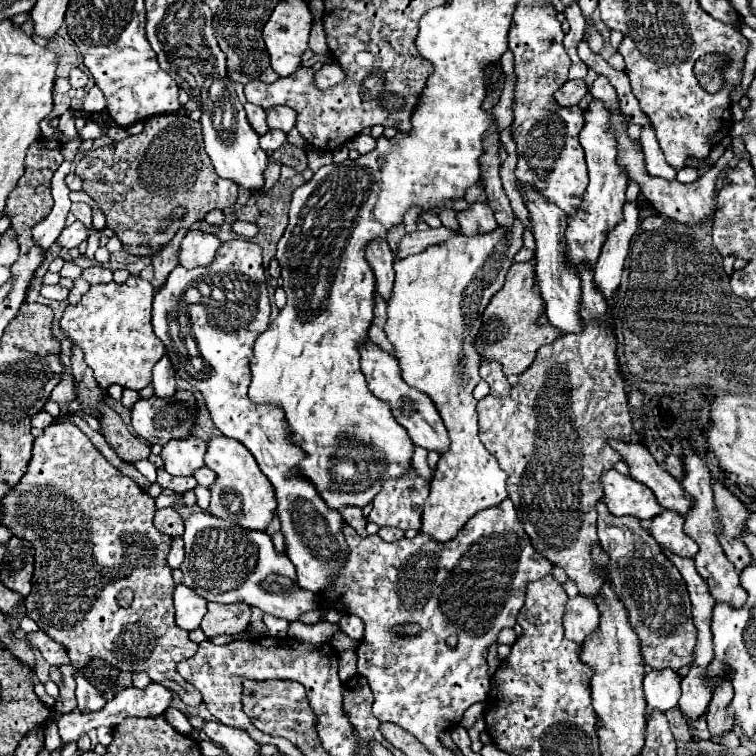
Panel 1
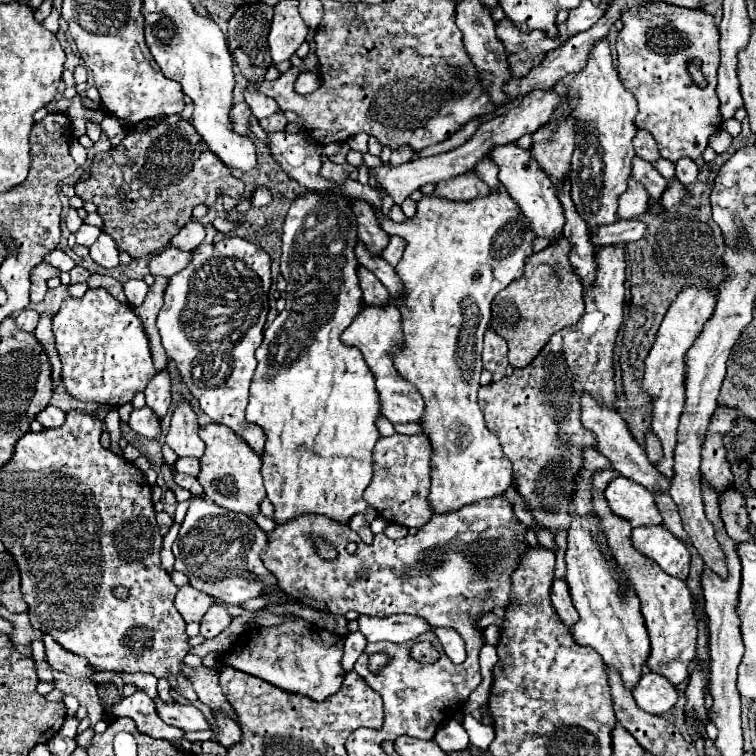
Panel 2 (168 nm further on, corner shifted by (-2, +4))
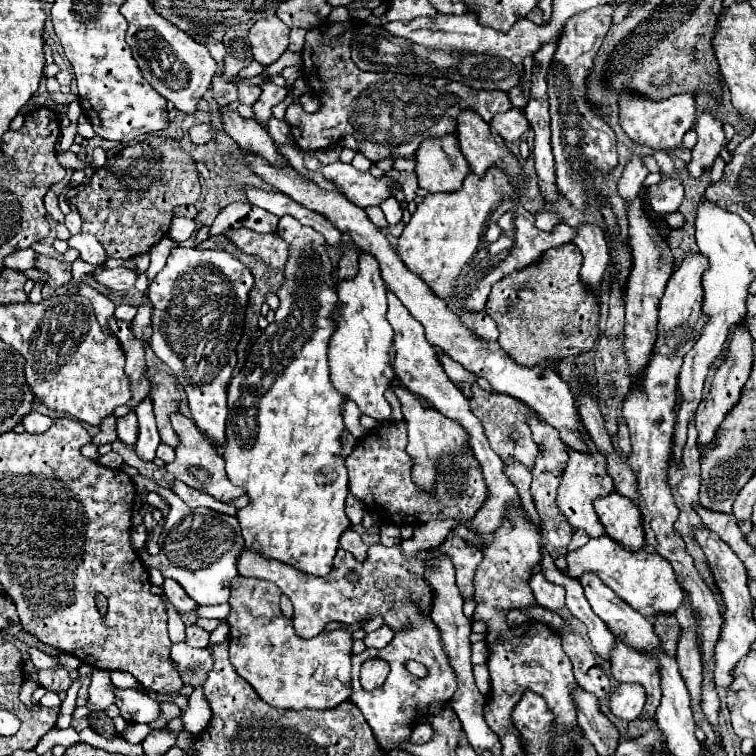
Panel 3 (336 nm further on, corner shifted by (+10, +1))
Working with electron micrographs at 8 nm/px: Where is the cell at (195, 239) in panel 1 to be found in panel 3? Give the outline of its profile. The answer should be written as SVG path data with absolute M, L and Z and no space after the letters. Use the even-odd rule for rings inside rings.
M96 268L92 272L94 280L108 288L108 290L128 290L136 282L136 270L126 270L126 268Z

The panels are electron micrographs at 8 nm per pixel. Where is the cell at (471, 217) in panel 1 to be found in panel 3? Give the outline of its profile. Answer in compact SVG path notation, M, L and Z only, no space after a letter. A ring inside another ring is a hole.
M448 134L448 138L428 138L428 142L416 150L414 158L418 186L428 192L456 192L470 172L454 134Z

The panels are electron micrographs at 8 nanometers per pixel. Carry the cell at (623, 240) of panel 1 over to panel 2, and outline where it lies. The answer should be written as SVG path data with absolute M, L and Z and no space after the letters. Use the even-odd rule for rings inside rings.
M630 179L626 193L622 193L618 199L618 219L620 221L636 219L646 211L646 205L648 205L646 189L636 179Z

